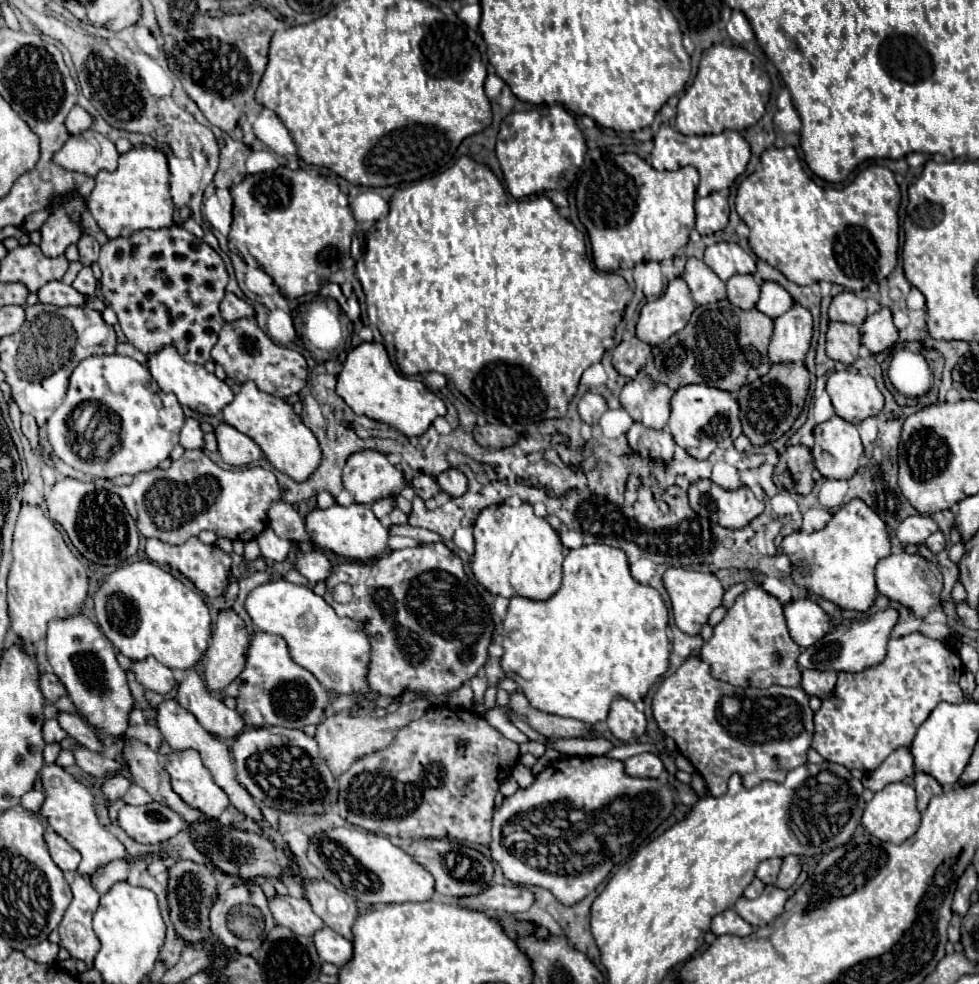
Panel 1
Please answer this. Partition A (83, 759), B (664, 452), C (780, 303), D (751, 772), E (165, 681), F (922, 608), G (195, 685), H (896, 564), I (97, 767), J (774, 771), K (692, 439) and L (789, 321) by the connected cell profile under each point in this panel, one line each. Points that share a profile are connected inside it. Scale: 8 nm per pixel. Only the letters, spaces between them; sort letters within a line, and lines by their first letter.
A I
B
C
D J
E
F H
G
K
L

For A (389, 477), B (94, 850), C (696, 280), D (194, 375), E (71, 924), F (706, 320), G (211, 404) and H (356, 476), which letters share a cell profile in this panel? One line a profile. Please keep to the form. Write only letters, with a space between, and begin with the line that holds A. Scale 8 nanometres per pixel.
A H
B
C
D G
E
F

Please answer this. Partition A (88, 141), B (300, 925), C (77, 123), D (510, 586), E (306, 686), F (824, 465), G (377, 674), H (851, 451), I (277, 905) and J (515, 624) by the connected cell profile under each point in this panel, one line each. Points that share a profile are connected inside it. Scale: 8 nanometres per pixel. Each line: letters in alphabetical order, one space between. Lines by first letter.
A
B I
C
D
E
F H
G
J

